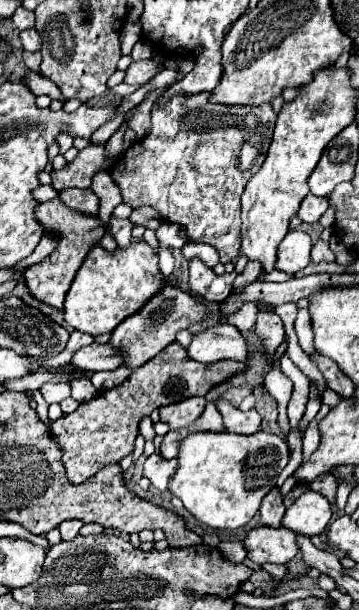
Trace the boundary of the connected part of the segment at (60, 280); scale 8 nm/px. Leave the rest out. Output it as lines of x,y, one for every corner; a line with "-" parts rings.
58,197
46,203
40,203
38,207
38,219
42,221
44,229
62,229
62,233
66,233
66,241
62,241
62,245
58,245
58,253
52,253
52,257
46,257
46,261
40,261
36,265
32,265
24,279
26,285
30,289
30,293
52,305
62,309
64,303
64,295
78,271
78,267
82,265
86,253
100,241
100,237
104,235
104,225
98,221
98,217
82,217
82,213
70,213
70,209
62,209
62,205
58,205

